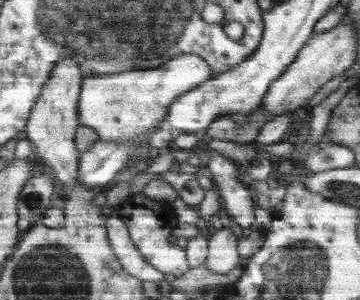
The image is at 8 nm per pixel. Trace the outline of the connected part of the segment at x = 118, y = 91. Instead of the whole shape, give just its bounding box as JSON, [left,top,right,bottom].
[76,53,212,172]

